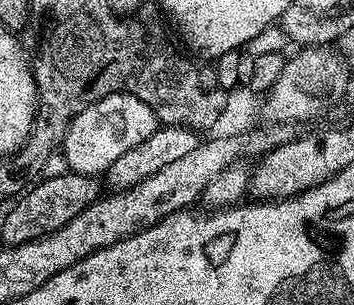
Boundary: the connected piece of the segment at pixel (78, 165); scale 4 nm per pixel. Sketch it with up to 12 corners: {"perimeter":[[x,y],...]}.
{"perimeter":[[108,93],[75,114],[60,152],[68,172],[105,175],[155,135],[157,113]]}

